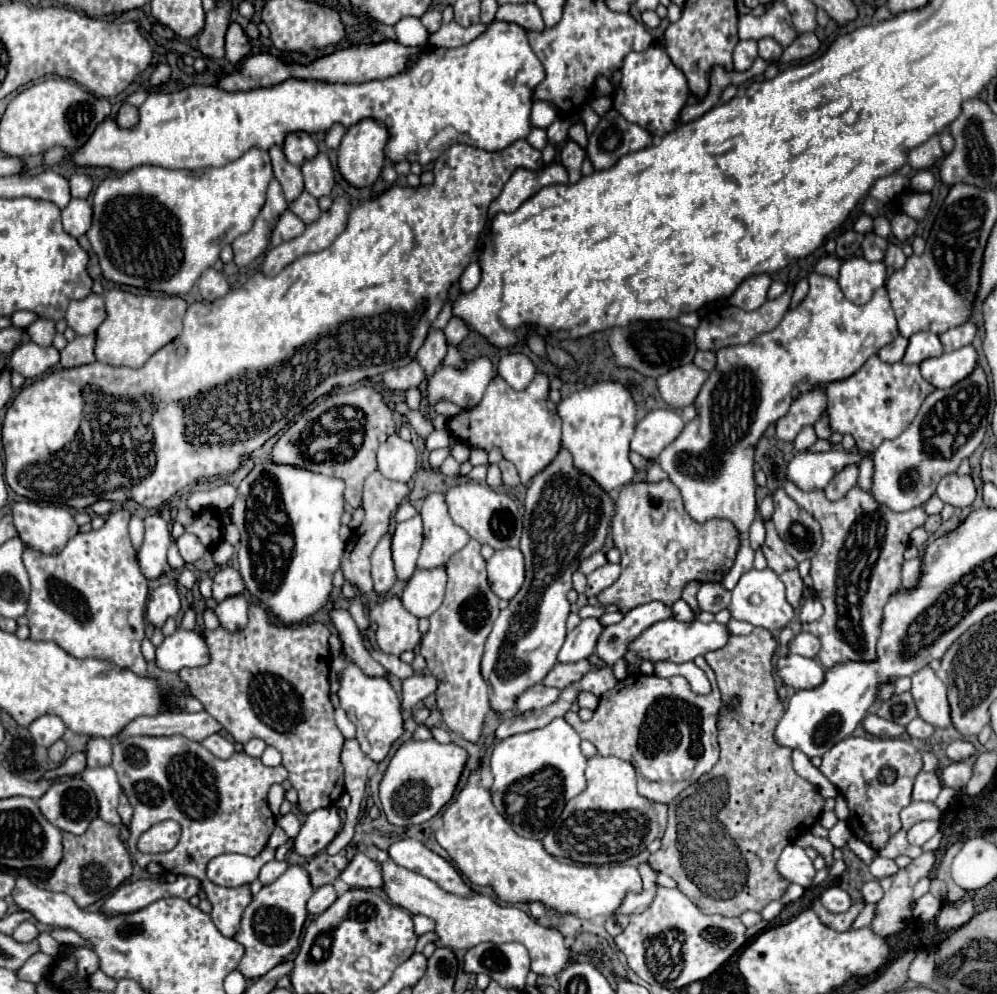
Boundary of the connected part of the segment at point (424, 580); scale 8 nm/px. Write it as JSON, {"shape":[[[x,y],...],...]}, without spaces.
{"shape":[[[444,568],[416,570],[408,580],[400,600],[404,608],[416,618],[428,618],[440,608],[444,598],[444,586],[446,586]]]}

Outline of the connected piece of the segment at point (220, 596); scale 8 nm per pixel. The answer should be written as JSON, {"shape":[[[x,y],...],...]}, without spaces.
{"shape":[[[224,566],[216,572],[216,576],[212,578],[212,596],[216,602],[222,602],[224,598],[228,596],[234,596],[234,594],[242,594],[244,592],[244,582],[242,582],[242,576],[230,568],[230,566]]]}

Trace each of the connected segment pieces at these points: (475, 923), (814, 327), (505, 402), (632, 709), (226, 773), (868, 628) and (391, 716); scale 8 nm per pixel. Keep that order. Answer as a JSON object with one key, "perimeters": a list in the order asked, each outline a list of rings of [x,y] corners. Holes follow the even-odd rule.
{"perimeters":[[[[386,860],[380,864],[382,868],[382,890],[386,892],[388,900],[410,914],[424,914],[436,920],[436,932],[440,936],[440,944],[450,950],[470,950],[480,942],[520,942],[528,948],[532,966],[530,970],[542,976],[556,976],[562,972],[566,962],[582,962],[588,960],[588,954],[574,954],[564,946],[564,938],[554,928],[540,926],[534,918],[530,918],[526,912],[522,912],[516,906],[500,906],[496,900],[488,896],[456,896],[450,892],[444,892],[436,882],[406,870],[392,860]]],[[[814,272],[810,274],[808,282],[810,282],[810,290],[806,298],[794,310],[788,310],[782,322],[774,330],[756,336],[748,344],[728,346],[716,352],[716,358],[718,358],[716,368],[710,372],[708,380],[704,382],[694,402],[698,416],[692,422],[688,422],[682,434],[672,444],[668,444],[662,450],[662,454],[656,458],[656,462],[668,472],[670,480],[680,490],[684,508],[696,522],[726,518],[740,532],[740,548],[736,554],[736,562],[722,580],[722,586],[728,590],[736,586],[740,576],[748,572],[754,562],[754,550],[748,540],[748,528],[756,516],[754,448],[760,436],[764,434],[764,430],[788,412],[792,400],[798,394],[852,376],[870,356],[878,354],[880,348],[884,348],[898,336],[896,316],[892,312],[886,288],[880,288],[878,292],[874,292],[868,304],[856,306],[844,298],[834,278]]],[[[536,374],[532,384],[522,392],[508,388],[508,384],[496,376],[476,408],[462,410],[448,418],[448,430],[458,442],[468,442],[472,448],[482,448],[486,452],[500,448],[502,456],[518,468],[522,484],[528,484],[536,472],[544,470],[554,460],[561,448],[560,420],[556,404],[548,398],[548,392],[550,380],[546,374]]],[[[698,656],[694,660],[694,664],[700,670],[704,670],[704,674],[710,680],[712,690],[706,696],[694,694],[684,676],[658,678],[658,676],[636,674],[636,676],[628,676],[628,678],[620,680],[616,684],[616,688],[612,688],[612,692],[606,692],[604,696],[600,696],[600,704],[588,722],[582,722],[576,712],[566,712],[566,716],[564,716],[564,720],[580,734],[580,738],[592,742],[602,756],[614,754],[622,760],[632,762],[636,766],[638,778],[642,778],[640,780],[642,786],[652,788],[652,792],[646,794],[646,798],[654,800],[654,802],[670,804],[686,786],[694,784],[702,774],[710,772],[712,766],[718,762],[720,748],[716,742],[716,722],[718,722],[718,710],[722,708],[720,690],[716,686],[716,678],[714,678],[714,672],[708,666],[708,662],[702,656]]],[[[180,734],[114,740],[110,766],[116,770],[124,794],[134,808],[134,818],[128,826],[128,850],[132,850],[136,864],[146,868],[150,862],[158,862],[170,874],[198,878],[212,904],[212,922],[224,936],[232,938],[240,928],[240,918],[252,900],[252,892],[249,885],[236,888],[215,885],[206,878],[206,864],[214,856],[228,852],[244,856],[258,856],[262,852],[276,828],[276,818],[268,808],[268,790],[272,784],[282,784],[288,778],[286,768],[268,768],[260,758],[250,758],[244,752],[220,760],[200,742],[188,740]],[[162,820],[176,820],[182,826],[180,842],[174,850],[164,854],[142,854],[136,848],[140,834]]],[[[790,480],[784,490],[800,508],[820,522],[824,536],[820,550],[812,556],[810,576],[814,580],[814,594],[824,604],[826,612],[820,620],[802,624],[802,630],[816,634],[822,640],[818,658],[826,670],[844,660],[876,660],[876,640],[880,638],[884,604],[900,592],[900,570],[910,532],[924,526],[928,514],[922,506],[908,512],[892,512],[858,486],[836,502],[830,502],[822,490],[802,492]],[[852,610],[858,622],[856,632],[852,632]]],[[[338,656],[332,660],[330,668],[340,676],[340,690],[338,698],[344,698],[342,708],[346,710],[346,716],[356,724],[360,742],[360,748],[374,760],[380,762],[388,754],[392,742],[402,736],[402,712],[400,712],[400,698],[394,692],[392,684],[384,676],[366,676],[354,662],[350,662],[344,656]]]]}

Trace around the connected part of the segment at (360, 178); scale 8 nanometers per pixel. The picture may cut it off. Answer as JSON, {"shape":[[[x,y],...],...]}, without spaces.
{"shape":[[[362,120],[350,126],[338,148],[340,174],[358,188],[372,186],[384,164],[388,130],[378,120]]]}

